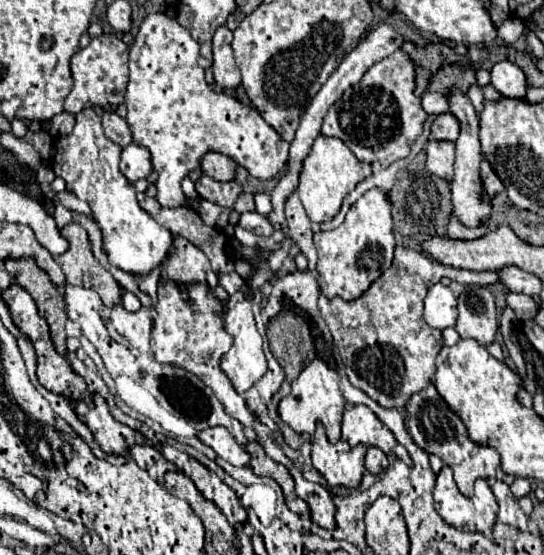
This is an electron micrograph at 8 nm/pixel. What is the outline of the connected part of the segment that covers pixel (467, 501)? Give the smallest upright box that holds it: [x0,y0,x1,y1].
[434,466,498,538]

